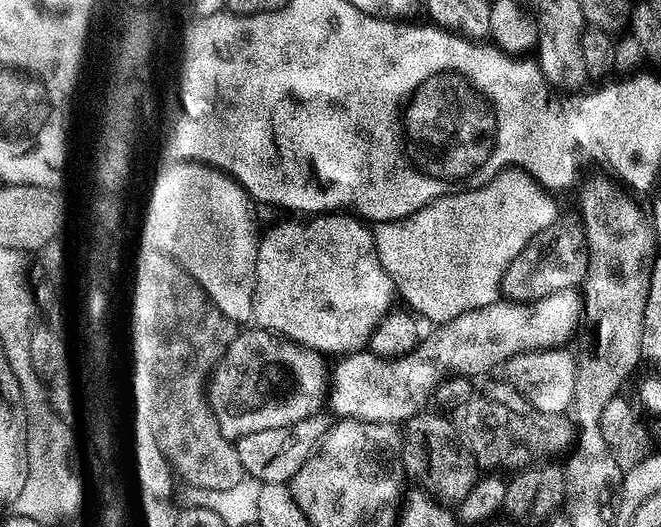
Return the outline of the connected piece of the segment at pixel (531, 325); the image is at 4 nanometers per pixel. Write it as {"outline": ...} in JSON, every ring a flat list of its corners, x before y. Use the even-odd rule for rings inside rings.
{"outline":[[575,289,566,290,565,292,559,292,554,294,550,298,545,300,538,300,536,303,529,306,524,304,518,304,515,301,499,299,495,300,490,306,484,306,479,308,474,312,467,312,462,314,458,318,441,324,439,326,433,327,432,333,429,336,424,337,422,343,413,348,411,352,405,354,405,356,397,356,395,358,389,358,386,356,377,356,375,352,371,350,365,350,362,352,350,352,343,357,344,360,340,365,333,367,330,372,330,408,337,417,349,416,352,420,365,420,365,425,368,426,396,426,401,422,399,420,404,420,404,422,411,421,412,417,420,415,421,412,425,411,429,407,428,399,432,400,435,390,441,384,441,381,445,379,449,374,457,374,463,377,477,378,483,372,488,372,491,368,496,368,499,366,507,365,509,360,513,360,515,356,520,356,524,352,539,352,545,348,555,348,557,346,563,345,564,340,568,340,572,336,572,331,579,326,581,320,582,324,582,296,579,291],[388,392,392,392,392,400,387,400]]}

